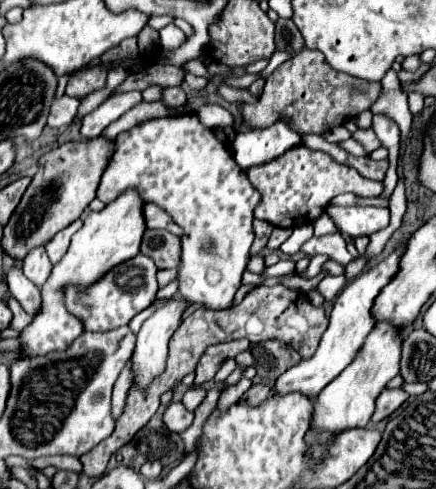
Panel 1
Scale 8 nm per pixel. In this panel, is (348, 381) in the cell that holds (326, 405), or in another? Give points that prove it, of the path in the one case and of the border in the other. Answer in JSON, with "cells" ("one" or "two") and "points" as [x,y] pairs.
{"cells":"one","points":[[338,394]]}

